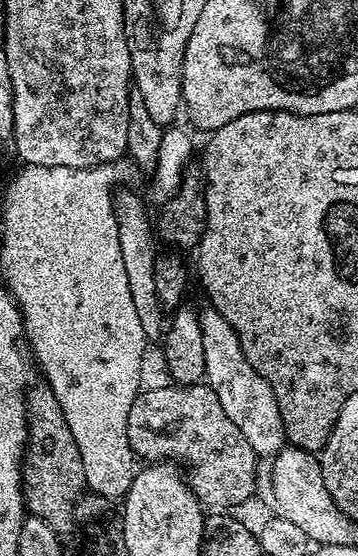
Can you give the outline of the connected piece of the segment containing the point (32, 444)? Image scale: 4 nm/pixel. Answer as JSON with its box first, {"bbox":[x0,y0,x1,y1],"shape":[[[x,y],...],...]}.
{"bbox":[21,383,86,535],"shape":[[[44,383],[30,384],[25,394],[25,424],[27,440],[25,456],[21,463],[21,496],[24,498],[26,510],[32,516],[41,518],[53,526],[54,533],[64,535],[73,533],[73,504],[86,488],[83,476],[83,463],[79,455],[79,447],[75,447],[75,439],[55,395]]]}

